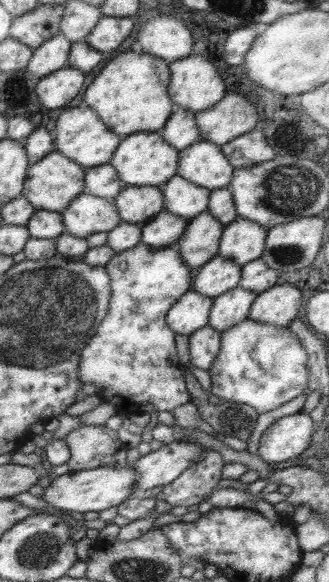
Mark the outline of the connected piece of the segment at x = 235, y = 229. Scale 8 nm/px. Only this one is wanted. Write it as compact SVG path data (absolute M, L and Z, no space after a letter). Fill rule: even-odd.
M238 216L224 225L218 255L232 259L242 267L263 256L267 233L260 223Z

